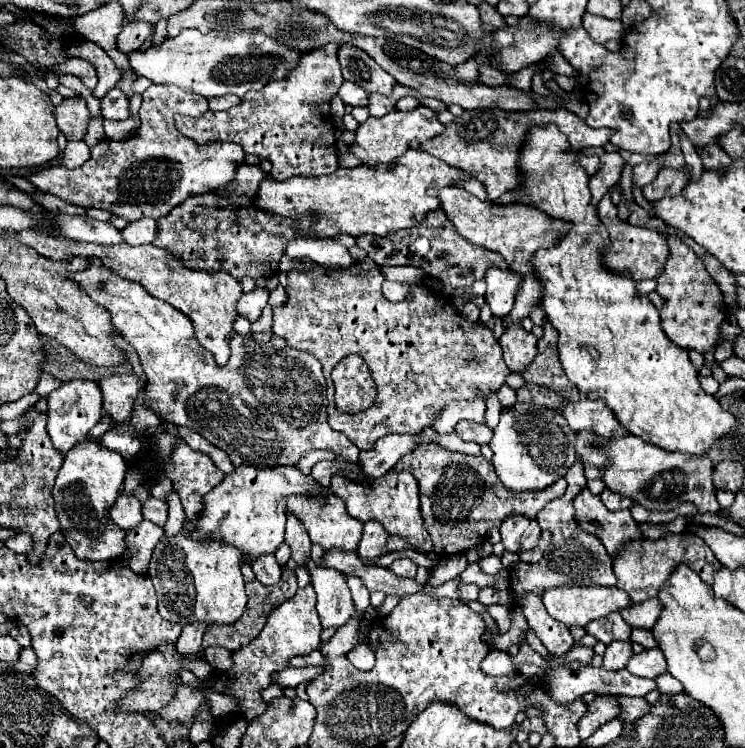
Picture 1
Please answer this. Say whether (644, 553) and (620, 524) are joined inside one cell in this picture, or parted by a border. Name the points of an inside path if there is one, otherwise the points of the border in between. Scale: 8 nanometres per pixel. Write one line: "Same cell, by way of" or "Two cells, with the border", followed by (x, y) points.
Two cells, with the border (612, 557), (615, 557), (620, 552), (620, 549), (624, 548), (628, 543), (636, 541), (641, 542), (643, 539)

